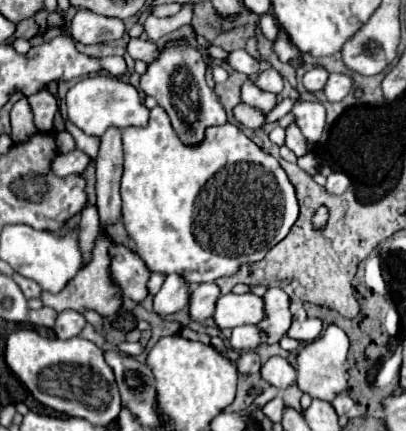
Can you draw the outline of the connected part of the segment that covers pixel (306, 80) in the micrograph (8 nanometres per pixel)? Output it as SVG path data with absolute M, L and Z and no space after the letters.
M313 67L303 75L303 85L307 91L315 93L315 91L321 91L325 87L327 77L329 77L329 73L323 67Z

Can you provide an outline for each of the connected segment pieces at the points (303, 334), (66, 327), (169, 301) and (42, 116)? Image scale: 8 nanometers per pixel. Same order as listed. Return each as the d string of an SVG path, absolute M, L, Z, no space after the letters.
M305 319L305 321L293 321L287 335L299 343L311 343L315 341L323 331L321 319Z
M63 311L63 313L59 313L53 331L57 333L59 339L71 339L71 337L77 337L83 331L85 323L87 321L85 321L85 317L81 313L77 313L77 311Z
M177 273L167 275L161 291L155 295L153 305L159 315L171 315L187 307L191 299L191 285Z
M41 89L39 93L29 95L29 103L33 109L37 129L41 133L49 133L53 129L53 117L57 113L57 99L47 89Z

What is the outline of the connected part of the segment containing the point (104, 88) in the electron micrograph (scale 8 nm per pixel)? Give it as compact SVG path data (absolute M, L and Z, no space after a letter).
M107 73L87 75L67 91L67 115L83 133L95 137L101 137L109 127L145 127L149 121L149 109L139 91L131 83Z

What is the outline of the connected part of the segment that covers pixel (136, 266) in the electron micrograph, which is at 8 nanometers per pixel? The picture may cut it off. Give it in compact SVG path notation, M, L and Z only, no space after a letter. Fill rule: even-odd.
M123 245L111 247L111 277L131 301L141 303L149 295L147 291L149 275L151 271L139 259L137 253Z

